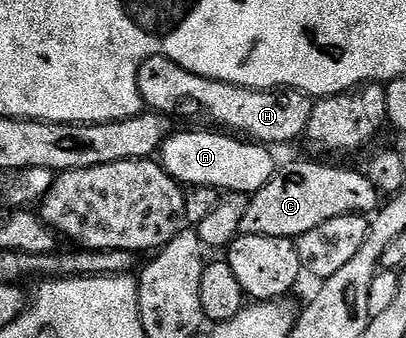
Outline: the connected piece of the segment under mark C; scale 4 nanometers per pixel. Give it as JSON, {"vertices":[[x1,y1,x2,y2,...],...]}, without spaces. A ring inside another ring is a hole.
{"vertices":[[294,161,283,169,281,166,274,178,250,197,244,223,240,223,240,234,297,239,304,235,304,231,312,231,312,227,328,223,328,219,349,213,370,215,379,205,380,195,365,172,337,169,334,165,321,165,318,161]]}

